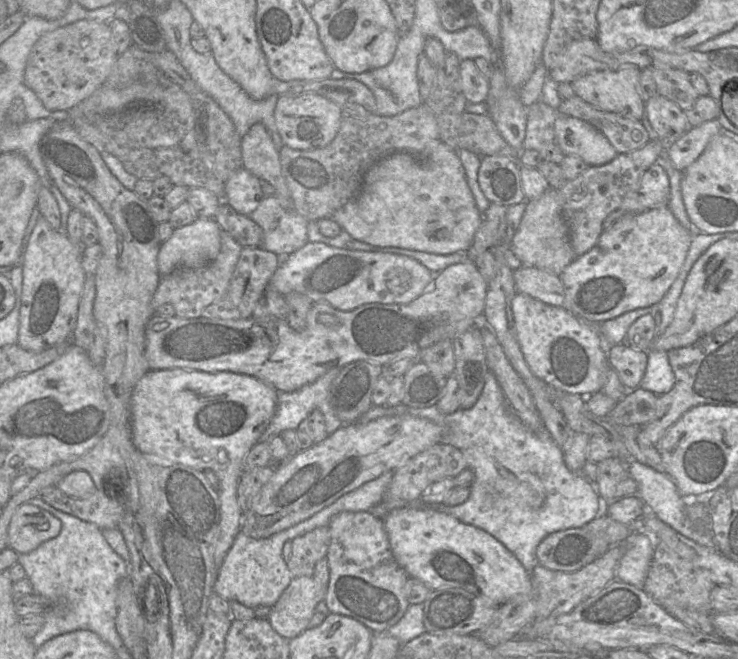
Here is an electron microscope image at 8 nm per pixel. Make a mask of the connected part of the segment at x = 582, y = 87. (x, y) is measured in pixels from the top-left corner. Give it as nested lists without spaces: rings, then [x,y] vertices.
[[[626,65],[617,70],[592,72],[576,78],[571,84],[575,95],[592,106],[611,113],[641,120],[645,114],[645,101],[641,97],[639,77],[642,70]]]

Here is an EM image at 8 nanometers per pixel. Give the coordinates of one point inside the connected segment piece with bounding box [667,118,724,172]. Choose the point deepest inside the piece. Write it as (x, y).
(689, 147)

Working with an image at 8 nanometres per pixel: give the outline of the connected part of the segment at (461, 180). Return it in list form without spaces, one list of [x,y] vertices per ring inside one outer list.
[[[436,140],[426,156],[396,152],[380,159],[366,172],[359,195],[331,218],[367,244],[451,254],[471,247],[483,214],[476,206],[457,149]]]

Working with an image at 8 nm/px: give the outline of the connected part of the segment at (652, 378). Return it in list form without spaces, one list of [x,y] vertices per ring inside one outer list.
[[[649,350],[645,374],[639,387],[657,395],[668,393],[675,384],[675,375],[669,363],[668,351]]]

